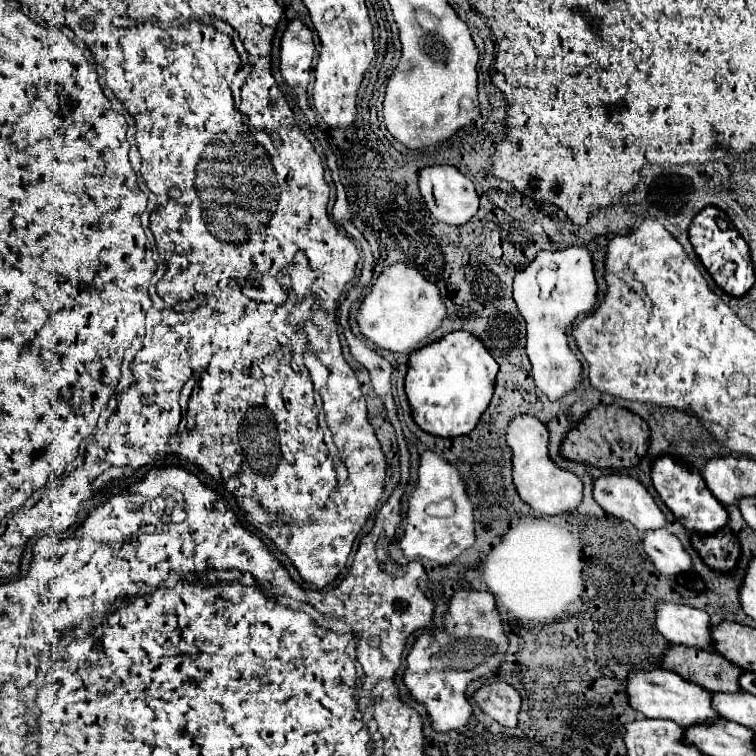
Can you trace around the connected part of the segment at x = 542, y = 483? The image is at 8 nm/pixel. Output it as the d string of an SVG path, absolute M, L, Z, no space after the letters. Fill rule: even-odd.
M518 415L512 419L506 429L506 441L512 447L512 473L518 495L538 513L542 515L558 515L558 513L574 513L582 505L584 483L568 469L558 467L550 453L550 433L544 423L540 423L532 415Z

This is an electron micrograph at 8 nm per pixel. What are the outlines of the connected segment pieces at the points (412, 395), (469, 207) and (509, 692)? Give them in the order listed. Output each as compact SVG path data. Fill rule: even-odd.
M454 331L440 341L426 345L410 355L406 375L406 395L414 421L432 435L460 437L468 435L494 395L498 363L486 351L482 341L468 331Z
M450 165L426 167L426 169L420 171L418 183L420 183L420 193L422 193L424 201L426 201L426 207L430 209L430 213L438 221L454 225L454 227L460 227L460 225L466 225L478 213L478 193L476 193L476 187L456 167L450 167Z
M496 681L486 685L474 693L474 701L480 709L498 721L504 727L518 727L518 713L520 713L520 695L514 687L506 681Z

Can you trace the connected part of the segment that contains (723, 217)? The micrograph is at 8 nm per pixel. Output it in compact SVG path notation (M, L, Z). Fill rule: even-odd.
M708 205L692 219L690 243L694 247L694 253L702 261L702 265L712 275L714 283L728 295L740 297L754 285L754 267L752 267L750 251L748 251L748 243L736 231L730 217L724 211L720 211L718 207Z

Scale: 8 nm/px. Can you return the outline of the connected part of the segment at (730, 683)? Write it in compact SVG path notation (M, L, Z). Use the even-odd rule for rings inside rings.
M672 647L666 651L664 669L678 673L690 683L698 683L712 693L740 693L742 667L730 663L726 657L714 651L700 651L692 647Z

